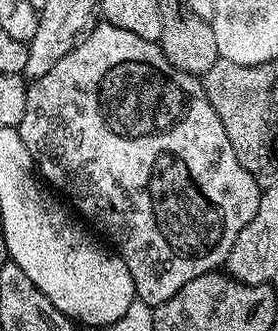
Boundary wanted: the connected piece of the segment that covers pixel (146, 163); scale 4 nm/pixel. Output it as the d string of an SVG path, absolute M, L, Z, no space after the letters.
M97 23L82 36L71 51L67 51L67 55L63 55L63 59L59 59L59 63L55 63L55 67L51 67L51 71L47 71L47 75L30 80L27 86L26 110L16 128L23 143L27 143L27 151L31 151L36 172L78 214L81 212L86 217L84 220L98 234L105 233L104 240L112 246L117 256L123 259L123 263L127 263L127 271L131 271L131 279L137 292L136 300L155 307L171 299L171 295L175 295L175 291L179 291L183 283L191 283L191 279L224 266L235 239L239 239L239 231L243 231L243 227L247 227L247 223L251 223L251 218L255 216L262 186L249 174L247 167L239 163L235 147L231 147L231 139L227 139L227 131L223 131L223 123L219 123L219 115L207 99L201 77L192 77L190 73L176 69L165 58L158 42L139 39L139 35L131 35L131 31Z

